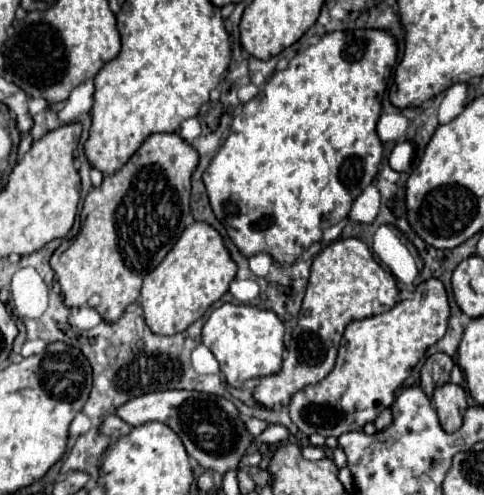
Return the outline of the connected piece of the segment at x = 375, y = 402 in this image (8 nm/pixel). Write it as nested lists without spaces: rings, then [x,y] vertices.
[[[428,279],[418,283],[412,299],[404,299],[376,317],[350,323],[332,373],[292,397],[292,421],[306,435],[320,433],[324,437],[340,437],[354,429],[360,431],[366,423],[372,423],[382,409],[394,403],[394,393],[412,373],[412,367],[424,357],[430,345],[444,337],[448,317],[450,305],[444,283],[440,279]]]

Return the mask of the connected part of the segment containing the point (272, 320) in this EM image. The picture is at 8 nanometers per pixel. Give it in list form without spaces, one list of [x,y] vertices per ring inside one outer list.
[[[224,303],[214,309],[202,329],[202,343],[214,353],[228,385],[238,389],[254,389],[262,377],[274,375],[282,367],[284,323],[274,311],[252,305]]]

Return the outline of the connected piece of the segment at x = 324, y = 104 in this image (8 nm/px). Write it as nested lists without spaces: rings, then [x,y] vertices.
[[[334,31],[330,35],[320,37],[316,45],[310,45],[304,53],[298,53],[294,59],[290,59],[288,67],[280,73],[274,73],[270,81],[264,85],[264,89],[248,103],[240,107],[236,117],[230,125],[230,135],[222,143],[216,157],[210,161],[208,169],[202,175],[202,181],[206,185],[206,193],[210,199],[210,207],[214,215],[222,221],[228,237],[238,247],[238,251],[244,257],[252,257],[258,253],[268,253],[276,263],[280,265],[292,265],[304,249],[308,249],[312,243],[320,241],[322,229],[326,225],[338,223],[340,219],[348,217],[348,211],[354,203],[354,199],[372,183],[372,179],[378,173],[378,165],[382,159],[382,143],[376,135],[376,121],[380,117],[380,95],[386,91],[386,85],[392,75],[392,67],[396,63],[396,41],[390,39],[390,35],[382,35],[382,31]]]

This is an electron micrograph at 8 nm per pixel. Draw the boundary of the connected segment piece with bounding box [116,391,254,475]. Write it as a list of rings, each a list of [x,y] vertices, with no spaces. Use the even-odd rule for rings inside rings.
[[[198,391],[150,393],[138,399],[132,399],[130,403],[122,405],[116,413],[132,427],[140,427],[148,421],[166,423],[180,437],[180,441],[186,447],[186,453],[192,459],[196,459],[200,467],[212,473],[220,473],[220,475],[228,471],[236,471],[254,441],[244,421],[240,419],[236,405],[218,395],[206,395]]]

